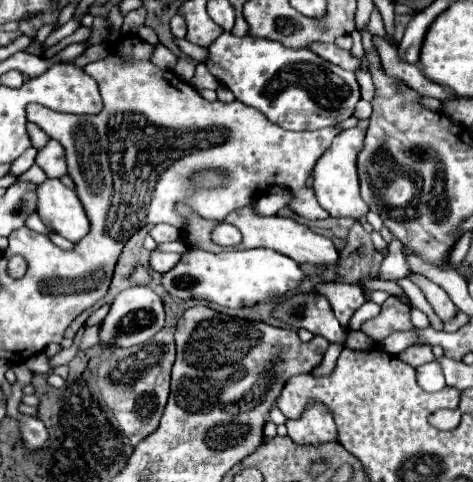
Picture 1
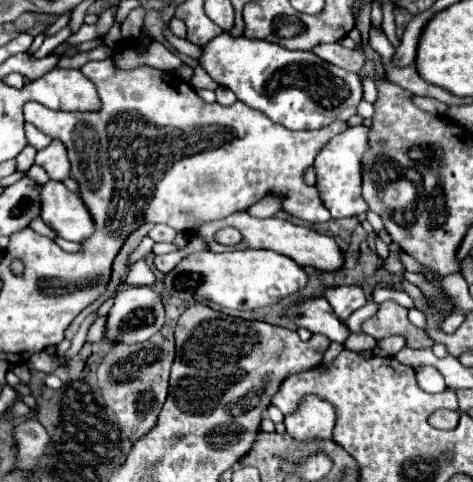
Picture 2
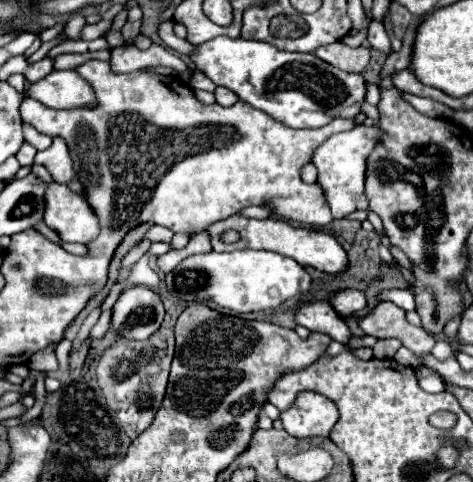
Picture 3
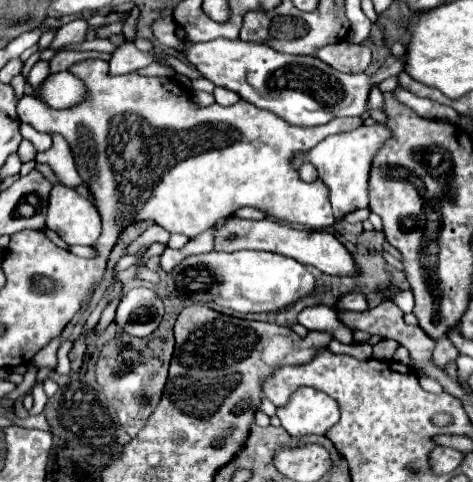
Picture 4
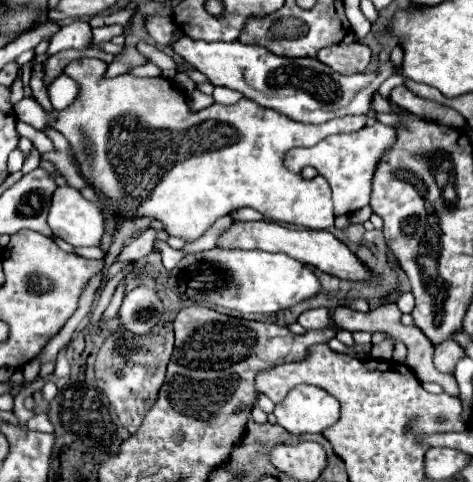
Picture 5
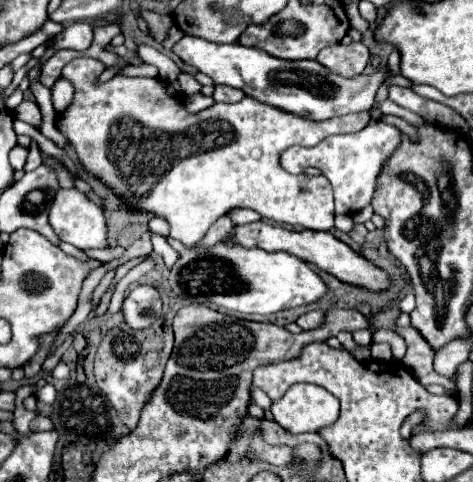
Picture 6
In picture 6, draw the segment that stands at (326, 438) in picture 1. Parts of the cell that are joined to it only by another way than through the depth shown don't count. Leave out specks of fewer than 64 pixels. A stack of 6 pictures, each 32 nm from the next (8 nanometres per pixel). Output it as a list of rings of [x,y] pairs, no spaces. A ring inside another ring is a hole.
[[[294,384],[284,398],[272,404],[274,420],[292,434],[318,432],[338,420],[338,400],[314,384]]]

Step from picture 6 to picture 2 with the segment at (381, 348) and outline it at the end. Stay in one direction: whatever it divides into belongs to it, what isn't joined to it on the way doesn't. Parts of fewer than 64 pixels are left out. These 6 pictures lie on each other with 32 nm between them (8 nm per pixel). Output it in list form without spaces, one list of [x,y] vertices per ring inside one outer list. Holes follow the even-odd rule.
[[[388,336],[384,340],[380,340],[374,348],[374,354],[380,354],[380,356],[394,356],[396,352],[400,352],[402,348],[406,346],[406,338],[404,336]]]

